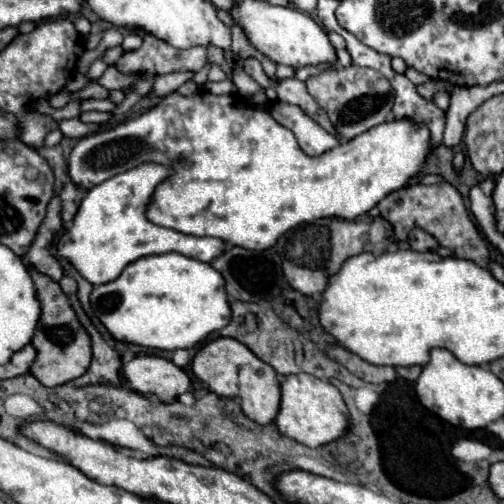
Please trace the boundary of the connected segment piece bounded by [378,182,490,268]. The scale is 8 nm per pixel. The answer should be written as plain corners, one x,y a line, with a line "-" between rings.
448,182
434,184
434,186
424,186
424,184
412,184
402,190
396,190
388,194
380,204
378,204
380,216
388,220
394,228
394,236
398,240
408,240
408,234
412,228
422,228
424,232
432,234
440,246
454,250
456,258
466,258
472,260
484,268
488,268
488,244
480,236
476,224
472,222
462,194

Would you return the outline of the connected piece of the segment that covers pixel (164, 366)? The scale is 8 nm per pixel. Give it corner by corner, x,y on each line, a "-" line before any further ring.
136,356
124,364
128,386
140,394
156,394
162,402
174,402
192,388
190,376
174,362
160,356

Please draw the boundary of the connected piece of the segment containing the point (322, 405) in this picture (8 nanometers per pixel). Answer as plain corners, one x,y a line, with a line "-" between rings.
306,372
292,374
282,382
282,404
274,420
280,432
288,438
294,438
310,448
328,444
340,438
348,428
348,408
342,400
340,390
328,380
308,376

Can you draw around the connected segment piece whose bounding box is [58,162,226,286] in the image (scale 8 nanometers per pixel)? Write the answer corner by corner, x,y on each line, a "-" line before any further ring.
148,162
128,172
116,174
114,178
88,190
74,218
74,226
64,232
58,242
58,254
74,264
76,270
94,286
116,280
116,276
120,276
120,272
130,262
152,254
178,252
202,262
212,262
216,256
220,256
220,252
224,252
224,240
186,236
182,232
156,226
146,218
146,208
150,204
154,188
170,174
172,168

